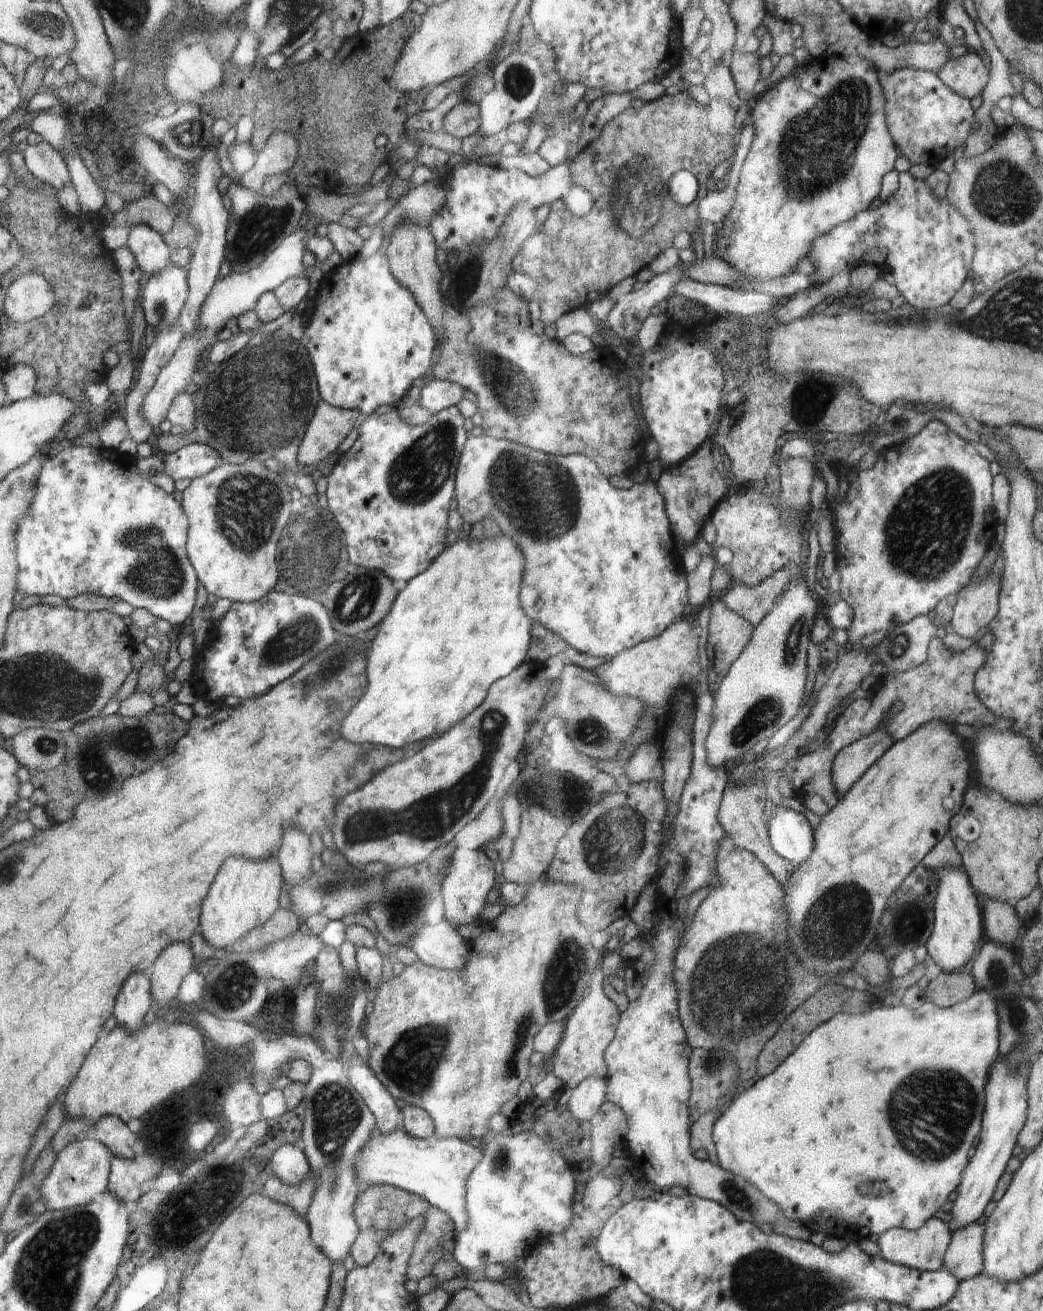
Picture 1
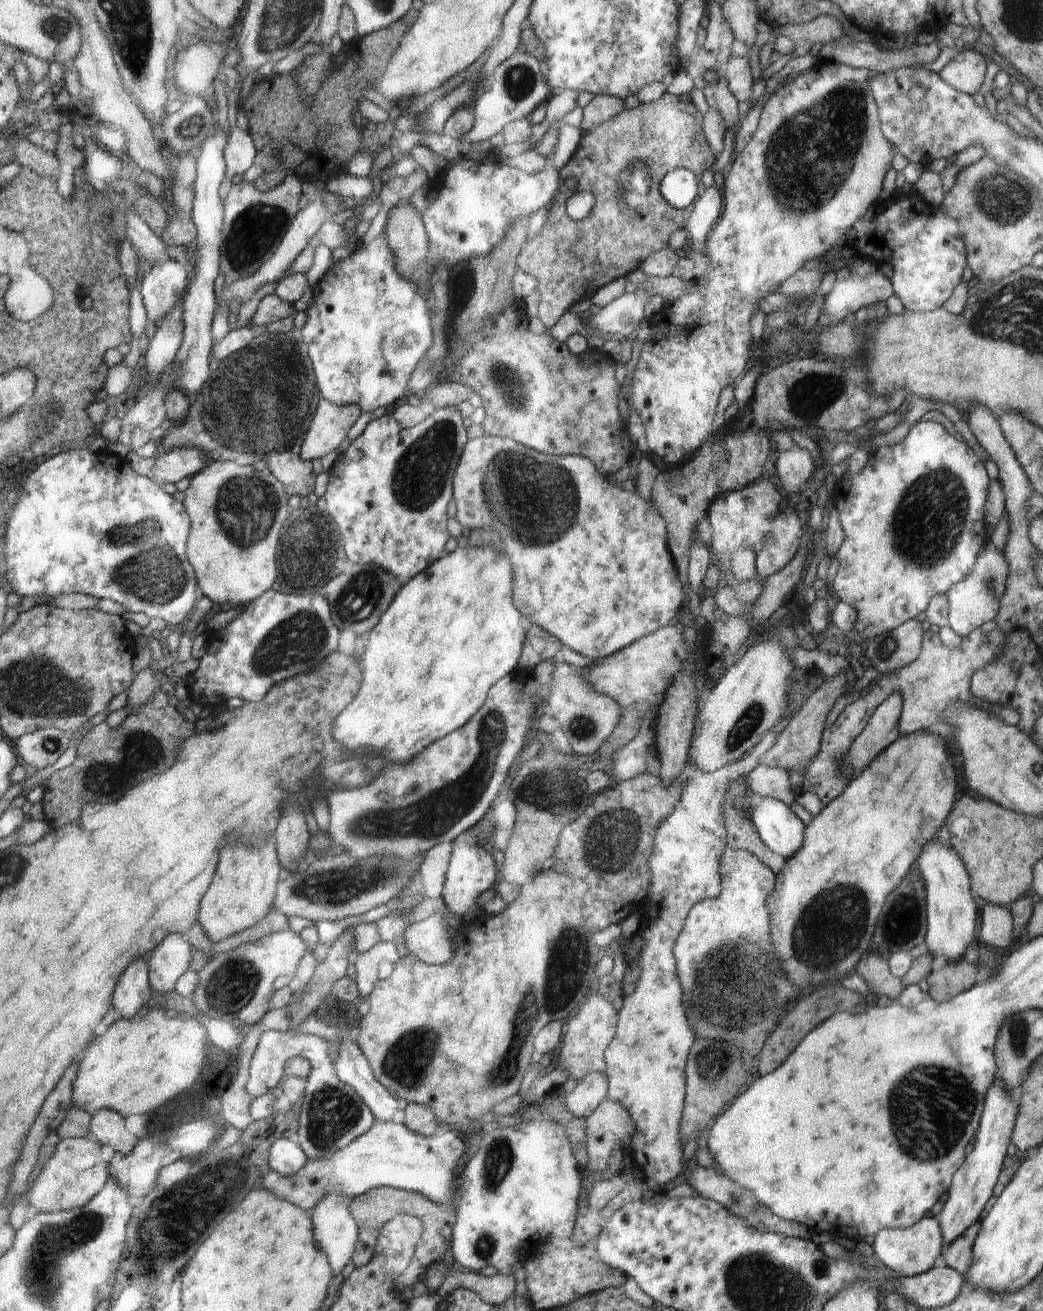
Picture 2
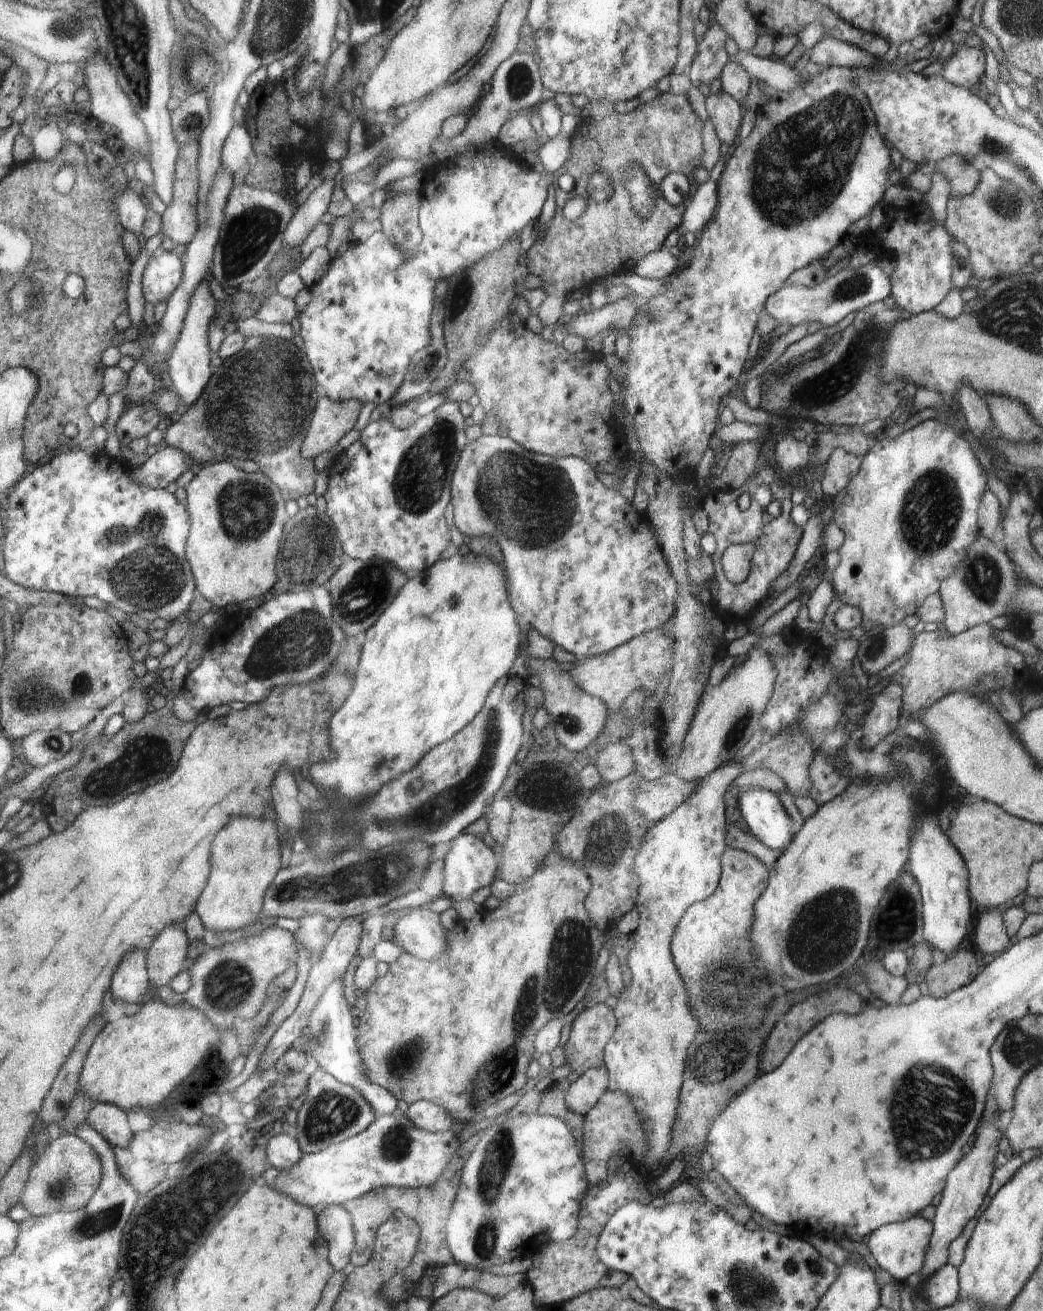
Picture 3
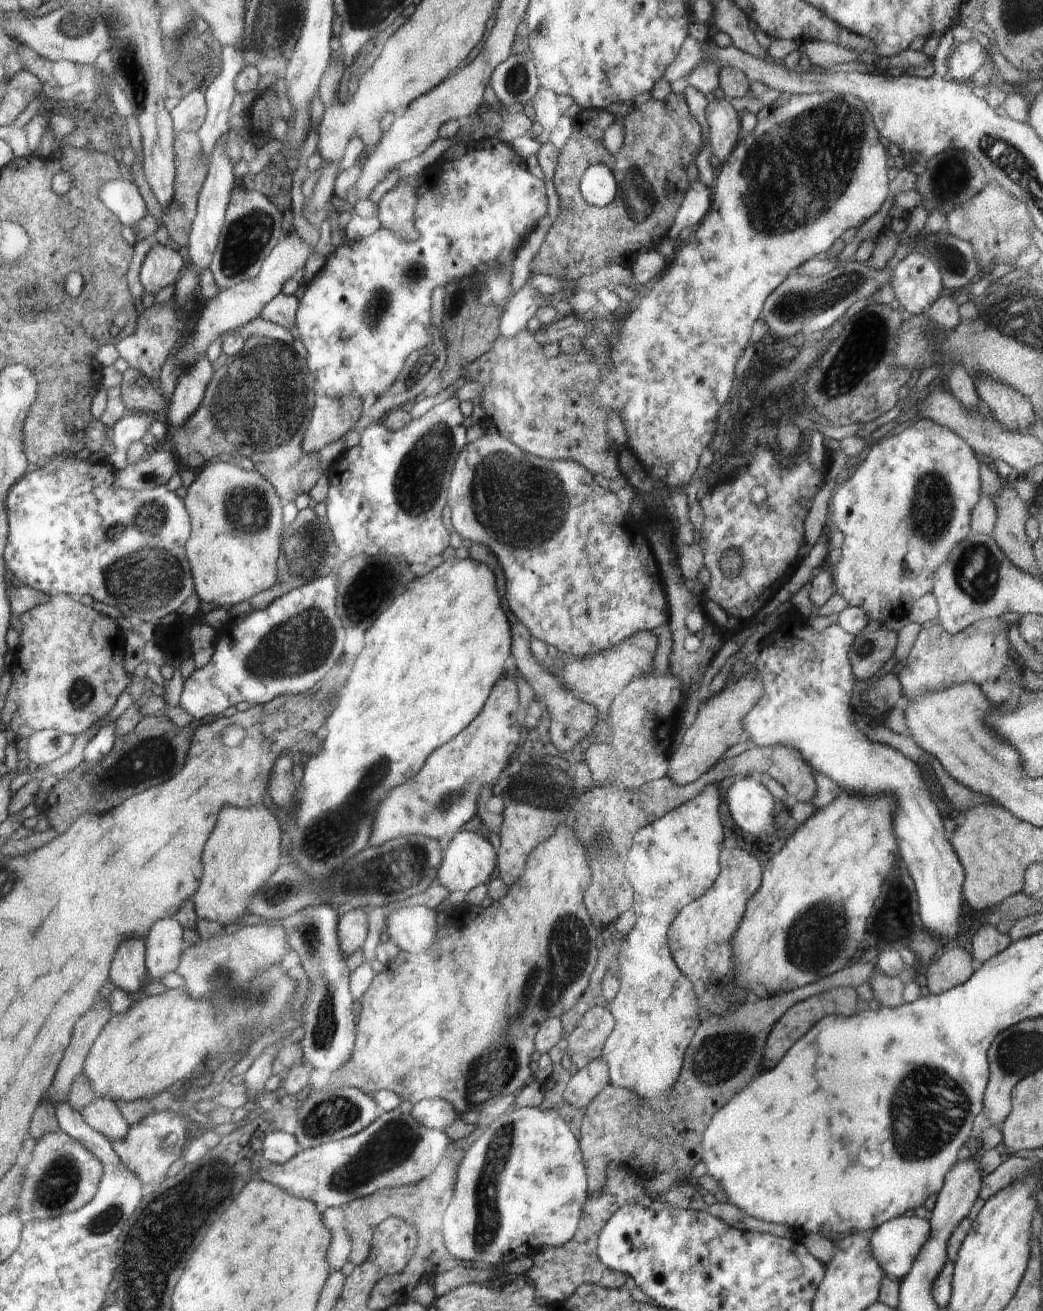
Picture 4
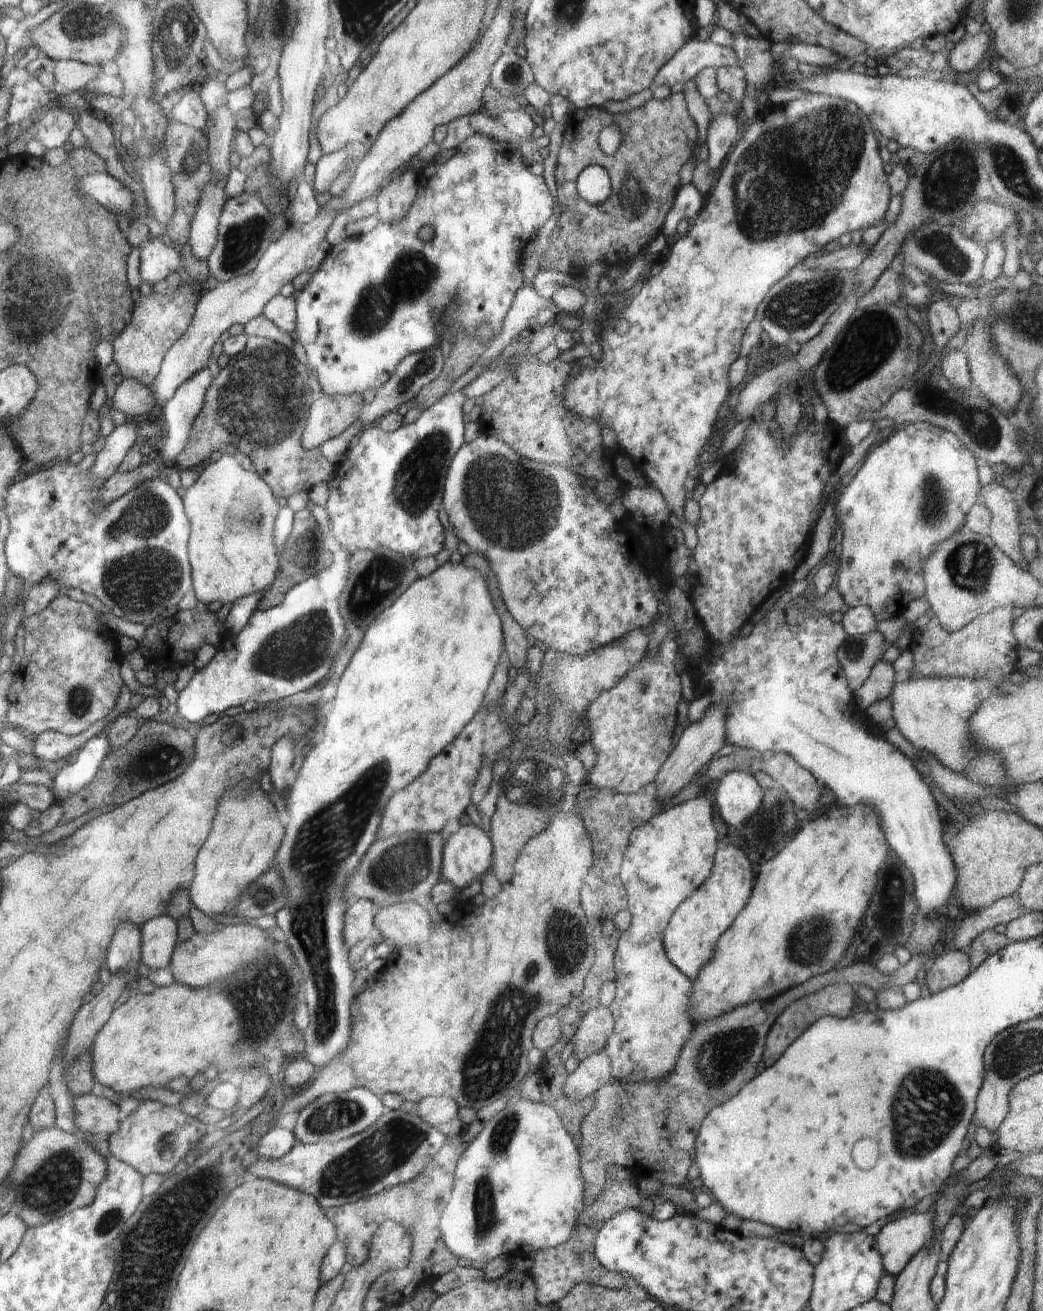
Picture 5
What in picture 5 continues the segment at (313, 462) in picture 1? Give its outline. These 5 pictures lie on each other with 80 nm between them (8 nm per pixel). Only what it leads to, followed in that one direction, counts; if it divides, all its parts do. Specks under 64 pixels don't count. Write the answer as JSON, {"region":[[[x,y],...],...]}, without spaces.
{"region":[[[322,393],[310,408],[308,424],[302,435],[302,446],[320,448],[321,444],[342,435],[365,408],[361,394],[330,396]]]}

